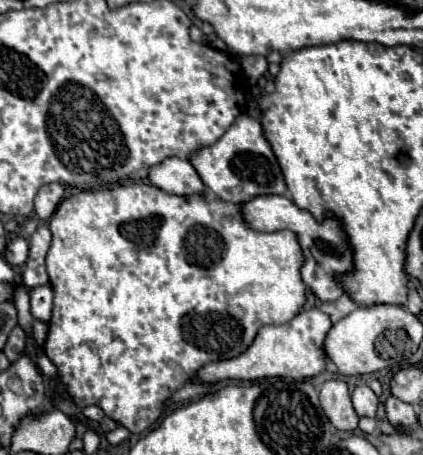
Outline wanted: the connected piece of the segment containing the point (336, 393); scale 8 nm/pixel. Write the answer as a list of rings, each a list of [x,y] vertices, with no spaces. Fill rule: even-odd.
[[[328,380],[320,390],[320,404],[330,418],[330,424],[338,430],[356,430],[358,416],[350,402],[350,392],[344,380]]]

